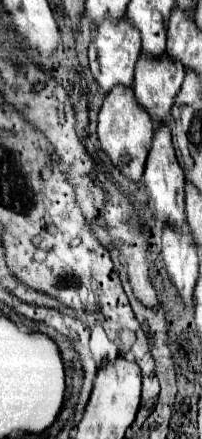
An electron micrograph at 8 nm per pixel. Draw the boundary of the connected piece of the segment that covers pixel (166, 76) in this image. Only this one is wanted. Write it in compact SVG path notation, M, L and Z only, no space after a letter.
M143 54L139 56L139 66L135 66L135 100L149 114L157 126L169 126L171 106L183 84L183 70L175 66L167 56L163 62L147 62Z

